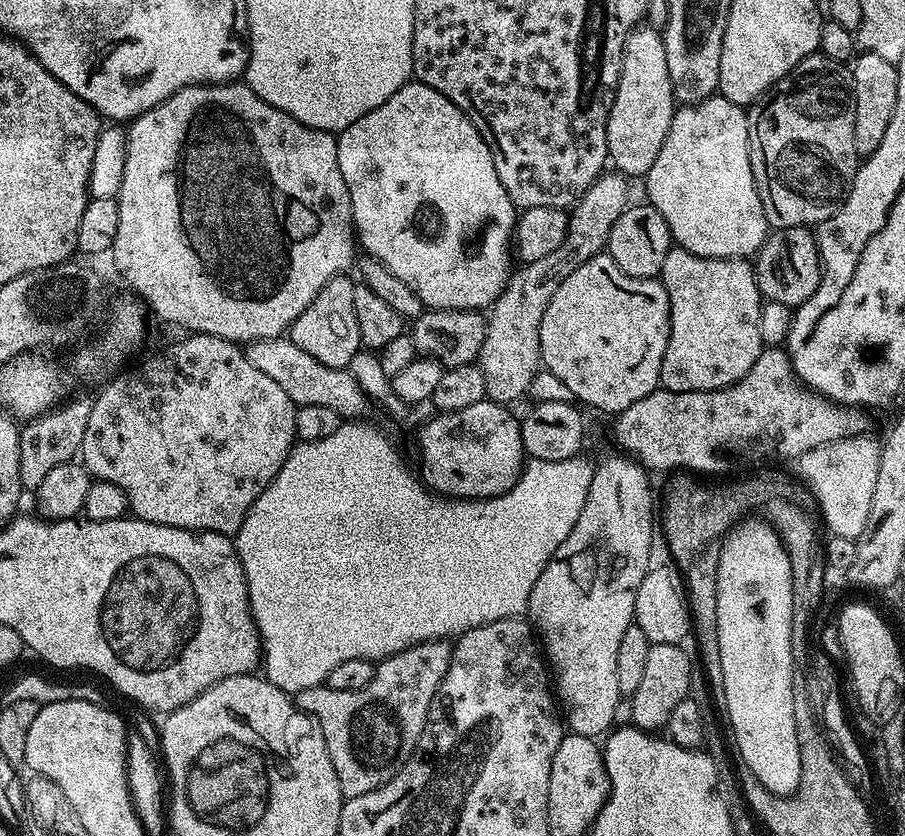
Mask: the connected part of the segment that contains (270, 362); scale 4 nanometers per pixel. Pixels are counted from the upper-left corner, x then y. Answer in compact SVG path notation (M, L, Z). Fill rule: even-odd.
M287 335L261 340L249 340L242 348L246 362L255 366L266 378L274 378L282 390L292 399L293 404L299 406L327 406L342 418L360 418L370 407L370 401L364 394L364 387L356 381L354 374L347 368L335 368L318 362L306 350L294 346L294 342Z

